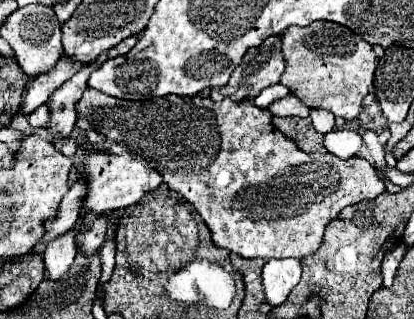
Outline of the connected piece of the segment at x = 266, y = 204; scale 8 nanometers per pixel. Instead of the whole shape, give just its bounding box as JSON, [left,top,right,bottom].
[77,89,385,259]

